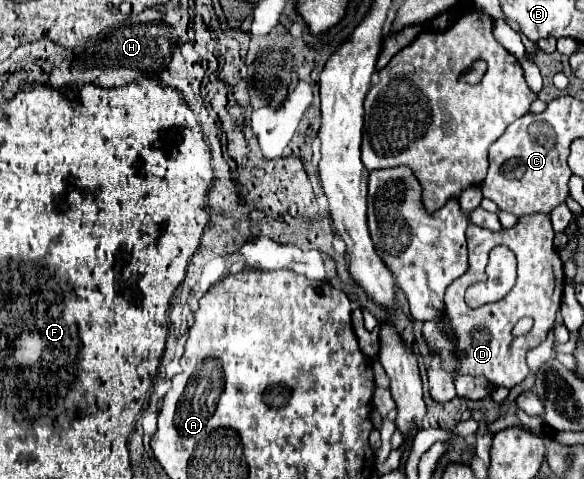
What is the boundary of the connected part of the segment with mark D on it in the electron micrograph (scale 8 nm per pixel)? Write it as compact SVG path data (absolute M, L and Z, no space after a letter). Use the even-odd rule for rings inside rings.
M530 214L520 216L518 224L514 224L508 230L502 232L490 232L490 230L478 230L480 234L472 236L472 224L466 230L468 240L468 260L470 260L470 272L466 276L454 280L450 288L446 290L446 310L444 320L454 328L456 334L456 346L462 350L462 360L454 360L454 344L448 342L448 338L440 332L438 322L424 322L424 336L428 346L432 348L432 362L428 364L428 380L430 380L430 394L438 402L446 402L454 398L454 374L472 374L472 376L486 376L494 386L514 388L528 376L528 364L526 364L526 352L538 346L546 340L548 330L552 328L556 320L556 312L560 308L562 288L564 288L564 272L558 252L552 246L554 230L550 216L546 214ZM496 246L508 246L518 260L518 278L514 288L498 302L484 304L480 308L470 308L464 302L464 290L474 282L480 280L480 272L484 272L484 266L488 262L488 254ZM530 316L534 320L532 330L526 336L514 336L512 328L514 324Z

